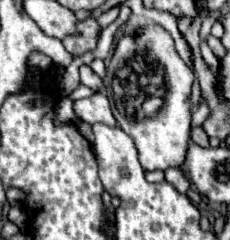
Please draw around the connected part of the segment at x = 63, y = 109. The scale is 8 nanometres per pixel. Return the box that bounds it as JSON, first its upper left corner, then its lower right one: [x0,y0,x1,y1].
[56,98,78,124]

